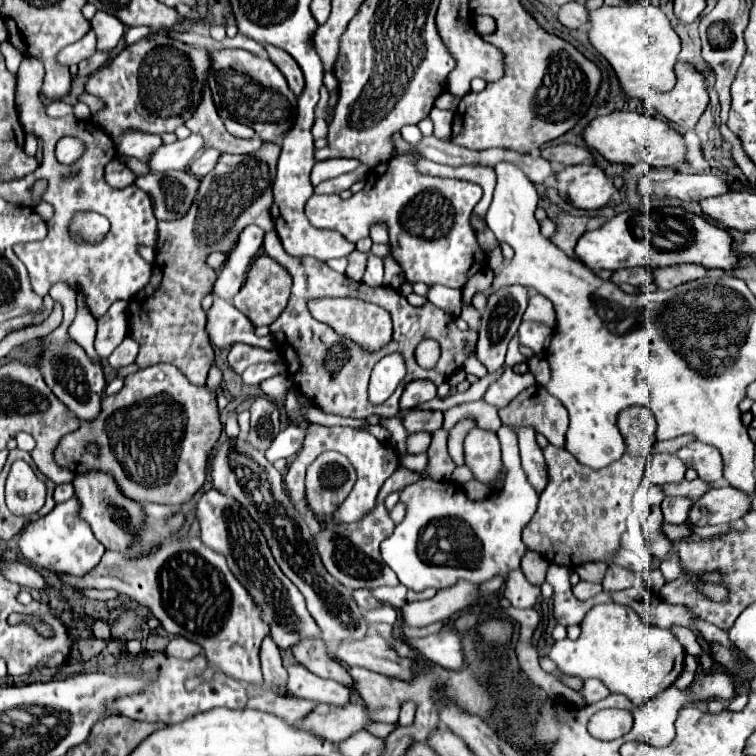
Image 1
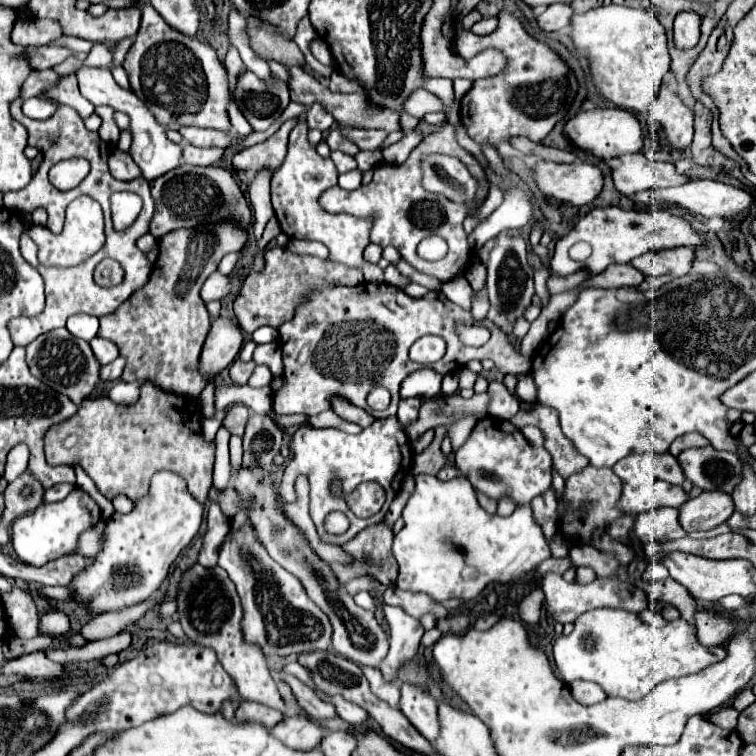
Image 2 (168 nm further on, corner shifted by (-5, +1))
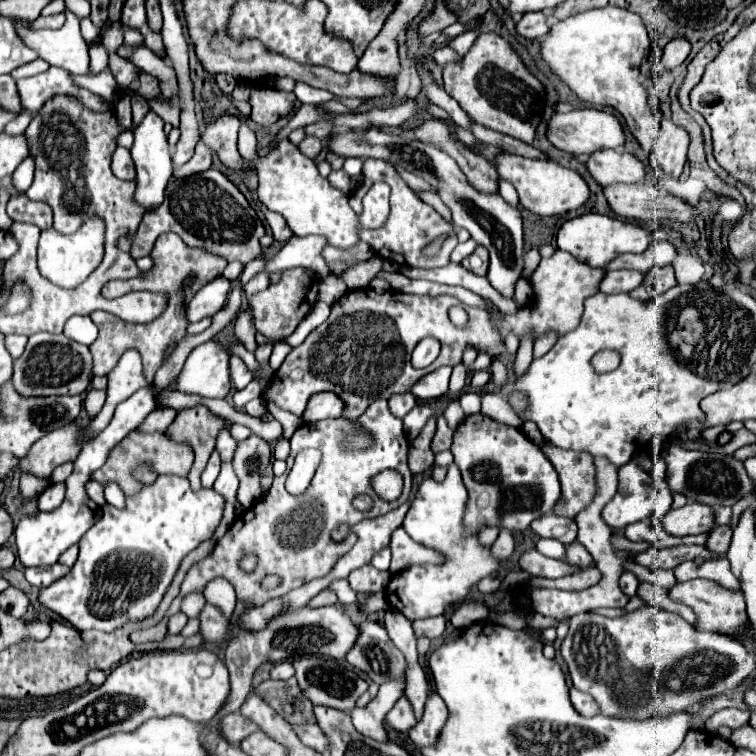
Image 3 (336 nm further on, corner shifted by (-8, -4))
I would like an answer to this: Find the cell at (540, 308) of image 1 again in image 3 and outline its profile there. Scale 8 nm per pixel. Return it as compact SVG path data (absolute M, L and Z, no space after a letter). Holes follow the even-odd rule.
M584 214L574 220L568 220L558 230L558 248L564 252L570 252L576 260L592 266L592 268L606 268L608 262L618 258L620 254L642 254L644 248L652 244L654 236L642 226L636 226L632 222L604 216L604 214Z

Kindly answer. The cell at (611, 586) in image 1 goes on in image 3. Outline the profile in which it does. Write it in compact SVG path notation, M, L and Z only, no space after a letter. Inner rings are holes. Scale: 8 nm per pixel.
M572 542L572 544L566 544L566 558L570 564L574 566L580 566L580 568L590 568L594 558L592 554L580 544L580 542Z

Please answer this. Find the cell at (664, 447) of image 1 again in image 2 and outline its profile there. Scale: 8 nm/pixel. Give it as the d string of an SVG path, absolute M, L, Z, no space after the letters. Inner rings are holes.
M687 433L687 435L681 435L679 439L675 439L675 443L671 445L669 453L671 455L679 455L683 449L689 449L689 447L705 447L705 445L709 445L709 441L703 435L699 435L699 433Z

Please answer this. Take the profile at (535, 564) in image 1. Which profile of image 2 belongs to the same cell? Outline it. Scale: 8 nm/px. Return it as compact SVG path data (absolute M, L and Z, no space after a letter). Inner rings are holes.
M535 589L531 591L521 603L519 603L519 617L521 621L535 625L539 623L539 615L541 615L541 607L543 607L543 591Z

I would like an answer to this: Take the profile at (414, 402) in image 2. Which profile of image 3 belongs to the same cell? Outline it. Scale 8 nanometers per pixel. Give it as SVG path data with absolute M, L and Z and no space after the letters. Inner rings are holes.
M406 392L404 396L392 396L392 400L388 400L388 406L394 416L404 418L416 406L416 398L410 392Z

